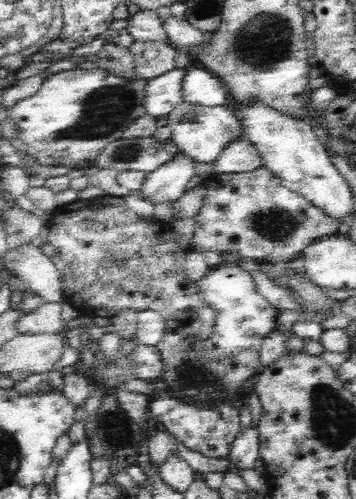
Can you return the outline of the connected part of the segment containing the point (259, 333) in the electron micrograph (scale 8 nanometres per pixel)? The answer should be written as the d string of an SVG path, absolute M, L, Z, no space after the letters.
M233 258L226 259L197 281L200 299L215 311L213 334L206 341L206 354L217 358L222 354L234 353L238 349L259 349L262 339L277 329L276 314L279 312L270 305L265 295L257 292L254 278L244 271Z

